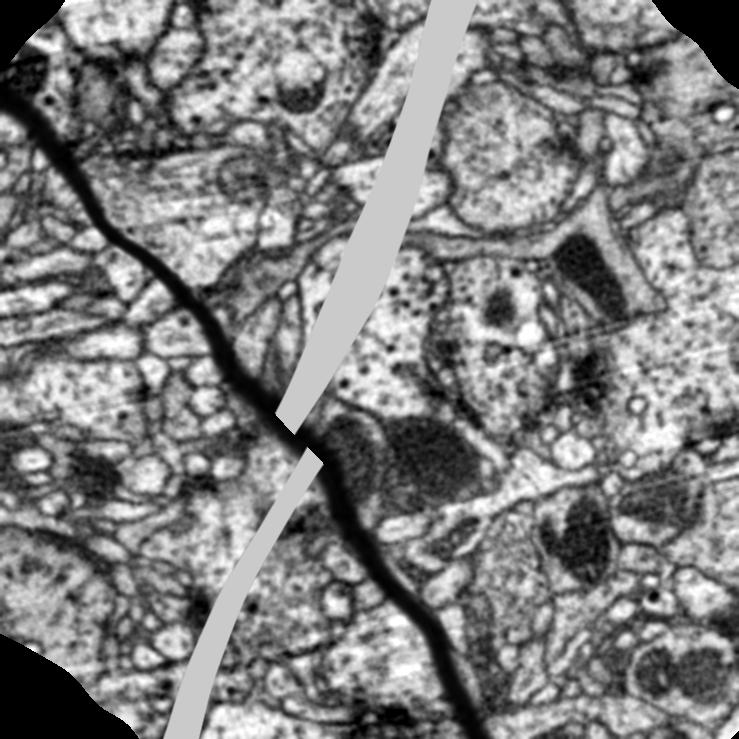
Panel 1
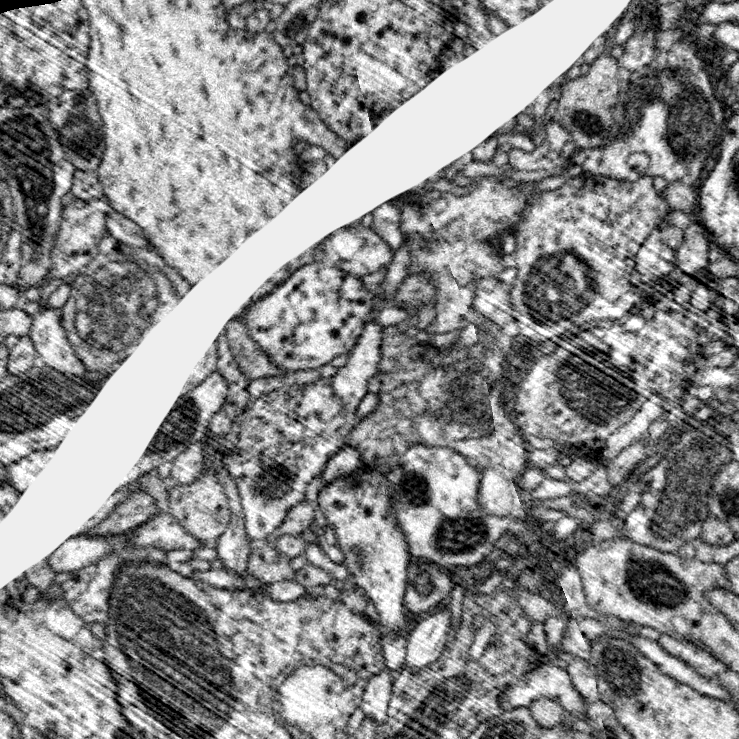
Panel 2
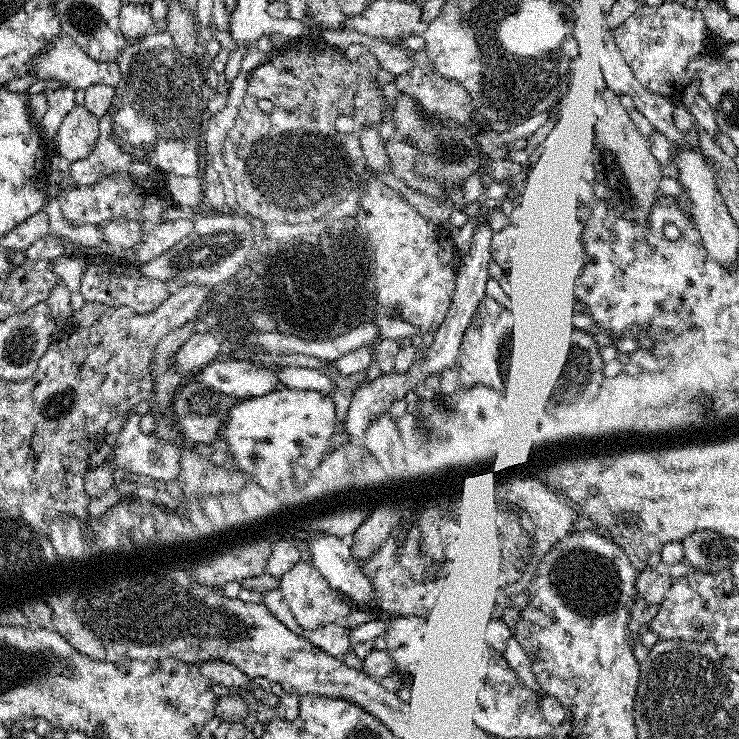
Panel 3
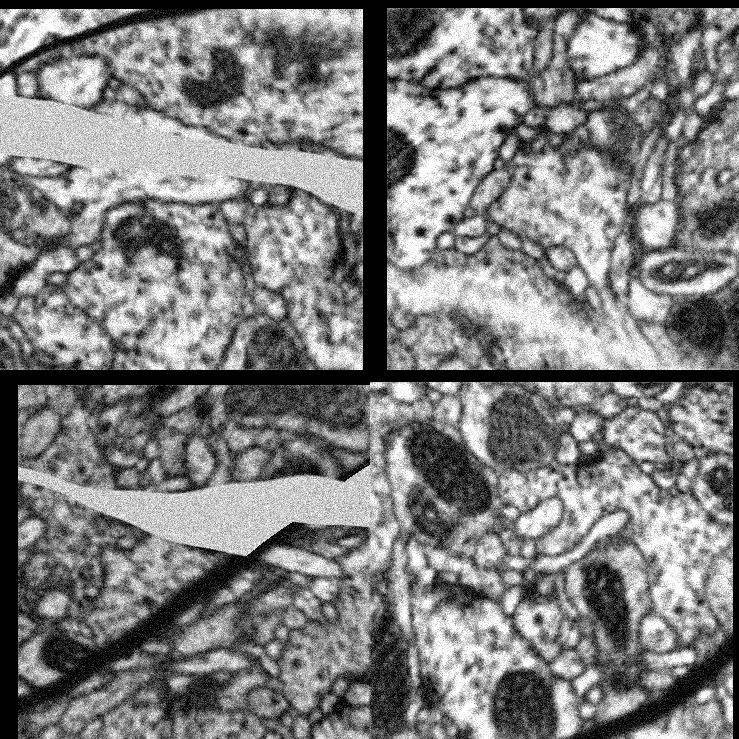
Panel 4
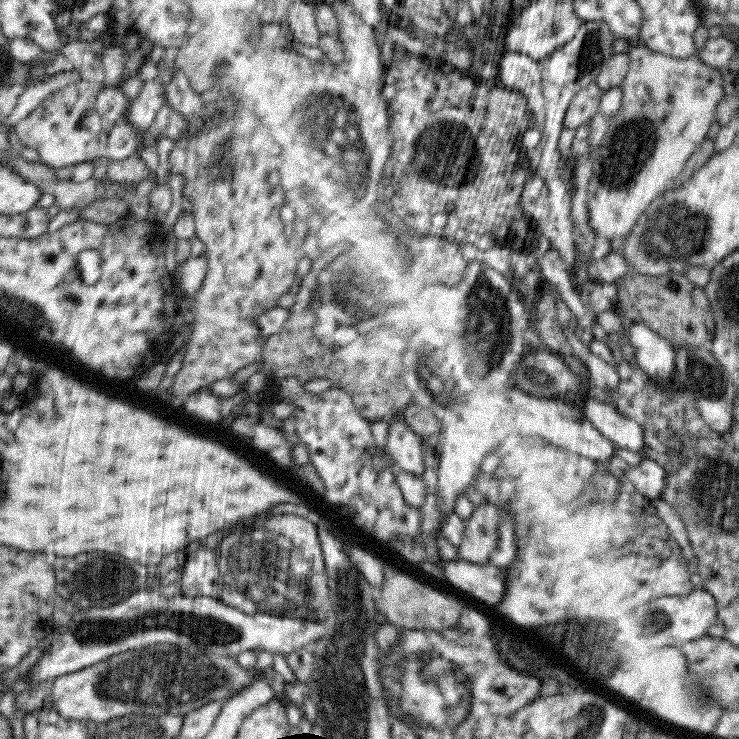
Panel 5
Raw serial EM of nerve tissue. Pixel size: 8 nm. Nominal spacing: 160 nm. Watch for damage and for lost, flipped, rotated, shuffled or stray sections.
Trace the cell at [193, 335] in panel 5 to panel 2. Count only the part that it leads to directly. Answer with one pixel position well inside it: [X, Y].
[461, 232]

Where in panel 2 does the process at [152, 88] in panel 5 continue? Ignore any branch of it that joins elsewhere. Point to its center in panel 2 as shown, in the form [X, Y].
[514, 7]

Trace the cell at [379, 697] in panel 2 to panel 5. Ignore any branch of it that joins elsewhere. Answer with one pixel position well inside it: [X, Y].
[649, 477]

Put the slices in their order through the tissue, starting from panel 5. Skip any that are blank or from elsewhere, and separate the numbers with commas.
5, 2, 3, 4, 1

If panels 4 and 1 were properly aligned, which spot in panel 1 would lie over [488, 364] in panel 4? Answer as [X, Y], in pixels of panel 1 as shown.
[178, 548]

